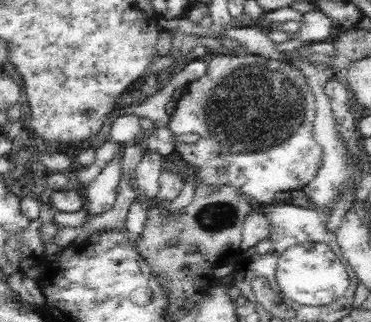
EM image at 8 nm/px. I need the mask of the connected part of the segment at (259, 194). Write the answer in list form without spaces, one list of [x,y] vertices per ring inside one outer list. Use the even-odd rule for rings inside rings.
[[[217,51],[210,54],[207,58],[207,70],[205,75],[188,83],[184,90],[177,95],[176,107],[173,114],[170,115],[168,123],[169,129],[175,137],[179,135],[197,135],[199,137],[194,143],[185,143],[182,140],[175,141],[174,151],[179,154],[184,162],[190,163],[192,166],[199,166],[197,179],[205,185],[227,185],[235,186],[237,190],[247,194],[256,204],[257,208],[247,214],[242,225],[242,243],[241,251],[248,250],[253,247],[258,241],[270,234],[270,223],[264,213],[259,211],[258,206],[275,203],[275,193],[279,191],[293,191],[302,189],[312,179],[315,179],[321,163],[323,163],[323,146],[314,138],[314,121],[317,115],[316,97],[311,87],[307,84],[307,79],[303,70],[296,68],[293,64],[275,59],[266,58],[259,54],[245,54],[239,56],[237,53]]]

